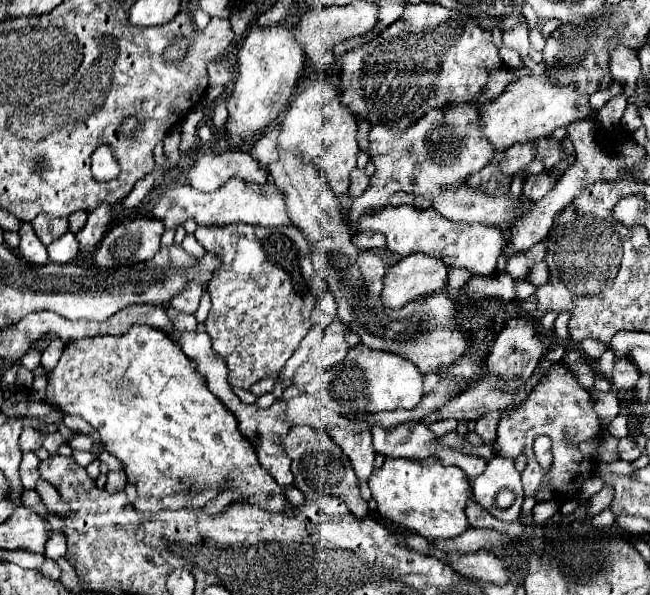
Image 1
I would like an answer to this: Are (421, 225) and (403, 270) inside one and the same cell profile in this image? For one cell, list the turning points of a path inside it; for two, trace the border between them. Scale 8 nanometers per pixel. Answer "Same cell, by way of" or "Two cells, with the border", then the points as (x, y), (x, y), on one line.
Two cells, with the border (402, 258), (414, 253), (426, 253), (426, 255), (441, 259), (449, 266)

